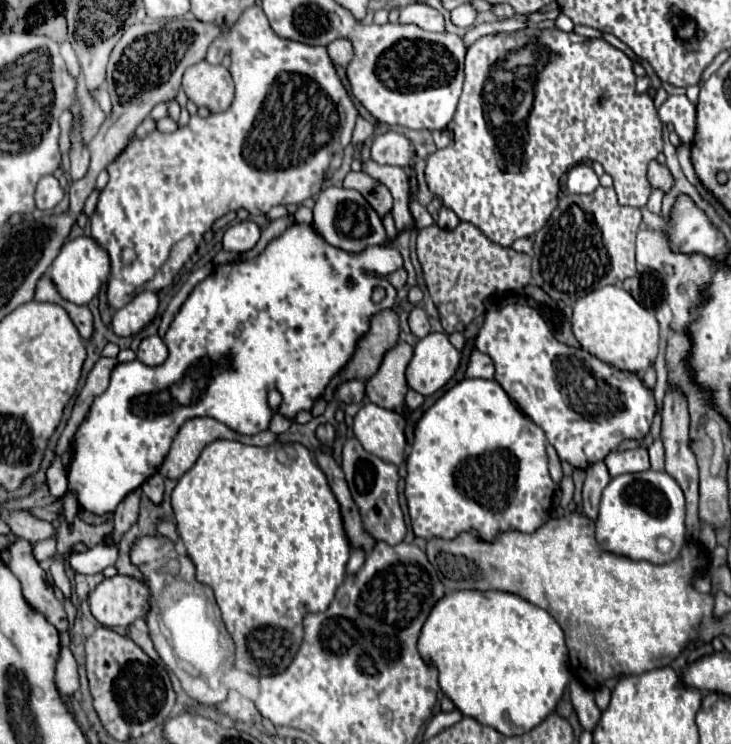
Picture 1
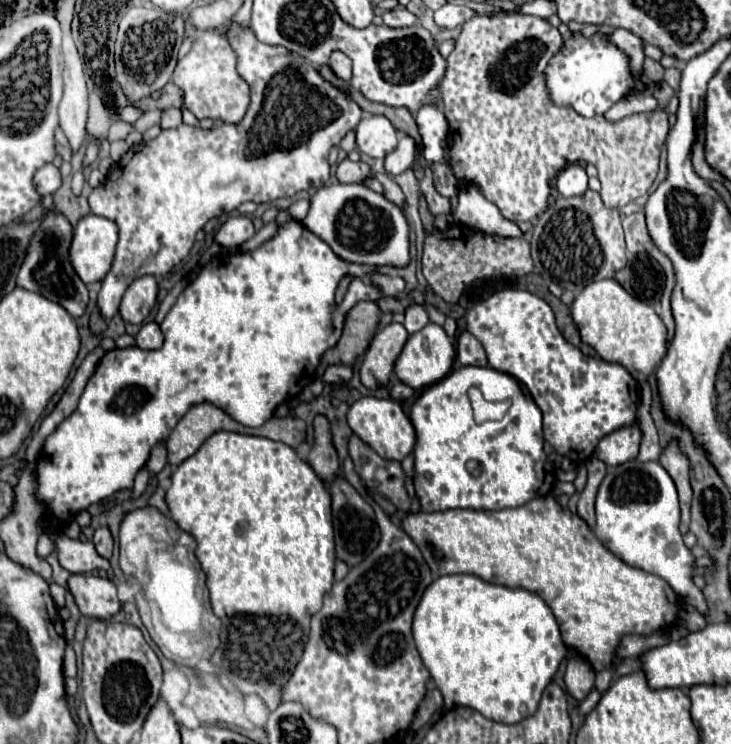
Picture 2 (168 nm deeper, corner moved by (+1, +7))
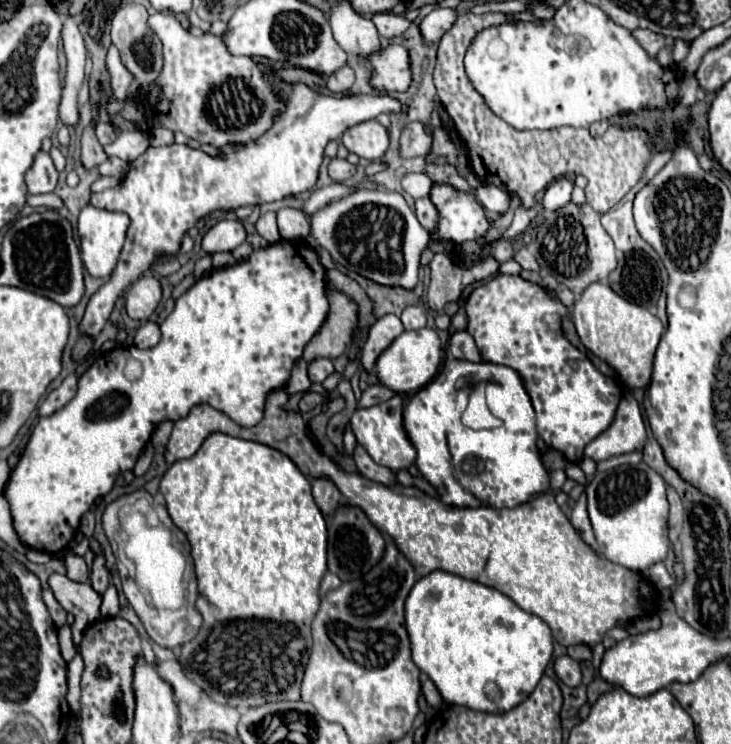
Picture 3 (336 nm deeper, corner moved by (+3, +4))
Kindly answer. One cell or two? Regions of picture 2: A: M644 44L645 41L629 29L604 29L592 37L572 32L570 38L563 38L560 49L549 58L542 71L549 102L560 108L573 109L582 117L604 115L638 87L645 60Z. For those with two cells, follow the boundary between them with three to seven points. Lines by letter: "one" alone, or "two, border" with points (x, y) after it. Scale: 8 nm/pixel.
A: two, border (609, 31), (608, 36), (610, 39), (630, 57), (631, 68), (639, 74)

